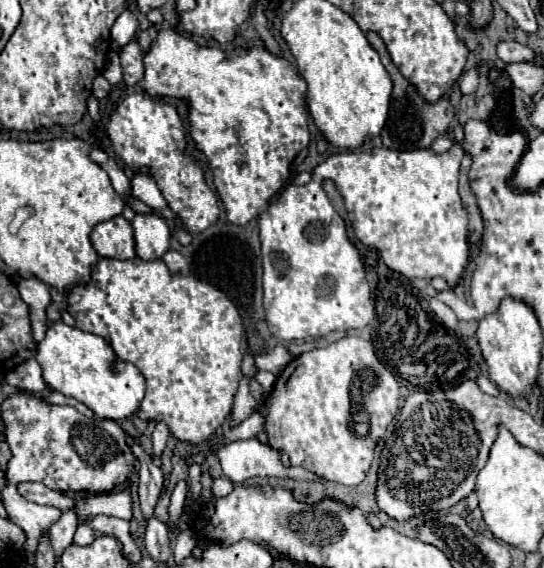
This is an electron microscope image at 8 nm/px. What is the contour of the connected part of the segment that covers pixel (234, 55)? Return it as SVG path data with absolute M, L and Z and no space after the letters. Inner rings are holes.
M174 29L158 31L152 47L144 55L144 77L140 87L148 95L184 97L190 101L192 139L204 151L214 171L214 185L224 203L230 223L246 225L270 205L272 197L284 187L290 177L290 163L308 147L306 123L306 83L296 75L290 63L268 53L264 47L224 51L220 47L200 47L190 37L178 35Z

